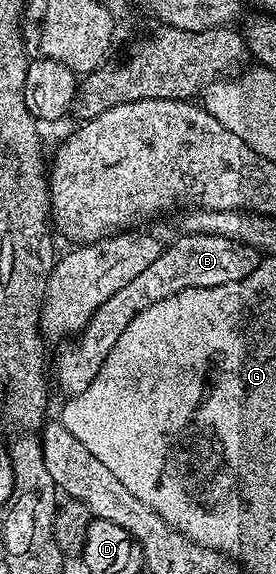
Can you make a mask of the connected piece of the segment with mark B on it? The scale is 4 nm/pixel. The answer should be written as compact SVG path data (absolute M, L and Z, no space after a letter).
M183 233L175 236L171 245L163 248L160 259L140 271L132 283L120 287L108 303L104 303L92 315L92 319L82 328L82 332L63 340L57 346L58 358L52 361L52 377L58 380L58 385L67 393L67 398L73 399L92 383L96 377L96 371L104 367L104 359L108 359L108 351L116 347L116 339L124 335L124 327L140 315L152 303L160 303L180 291L189 289L207 289L208 287L220 287L228 283L244 281L252 271L256 271L260 264L259 250L250 245L240 243L236 239L230 239L224 235L204 235L203 233Z

